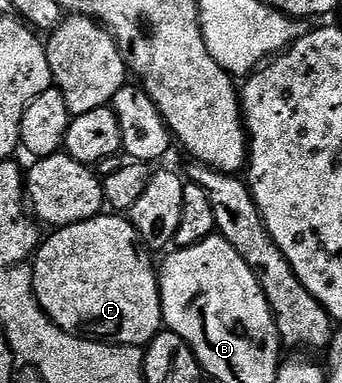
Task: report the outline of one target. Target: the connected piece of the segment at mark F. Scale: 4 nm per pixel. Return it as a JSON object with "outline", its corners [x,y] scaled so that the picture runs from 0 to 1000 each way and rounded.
{"outline":[[[295,556],[269,572],[254,572],[237,582],[219,582],[202,593],[181,593],[149,606],[152,616],[132,621],[117,642],[105,648],[94,700],[94,762],[105,770],[105,783],[117,789],[117,804],[140,820],[152,841],[167,843],[184,864],[208,875],[231,875],[237,885],[275,885],[284,890],[313,890],[336,896],[354,906],[418,909],[436,898],[474,862],[474,825],[468,820],[468,731],[459,700],[444,697],[447,668],[436,648],[421,642],[409,627],[409,611],[398,606],[398,593],[351,556]]]}

